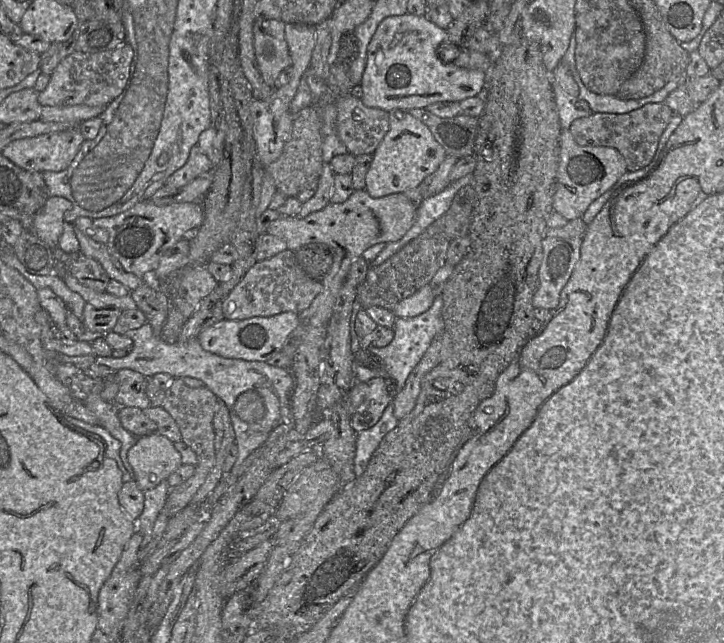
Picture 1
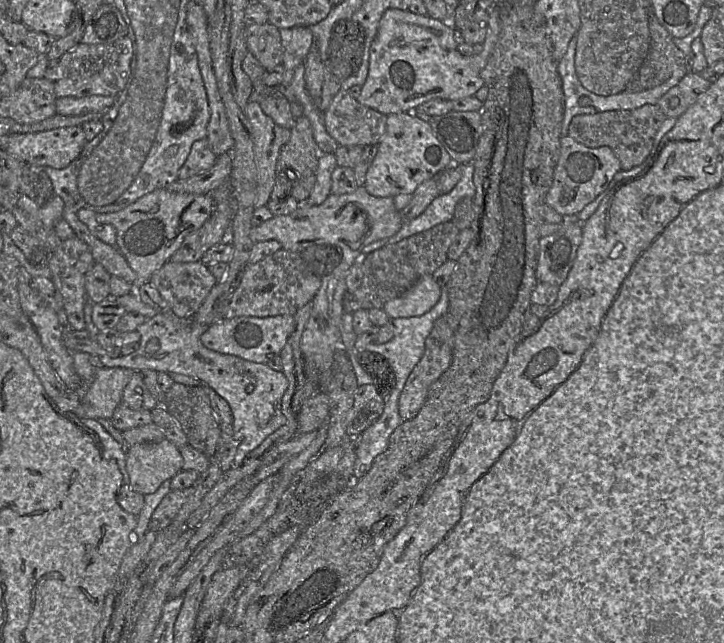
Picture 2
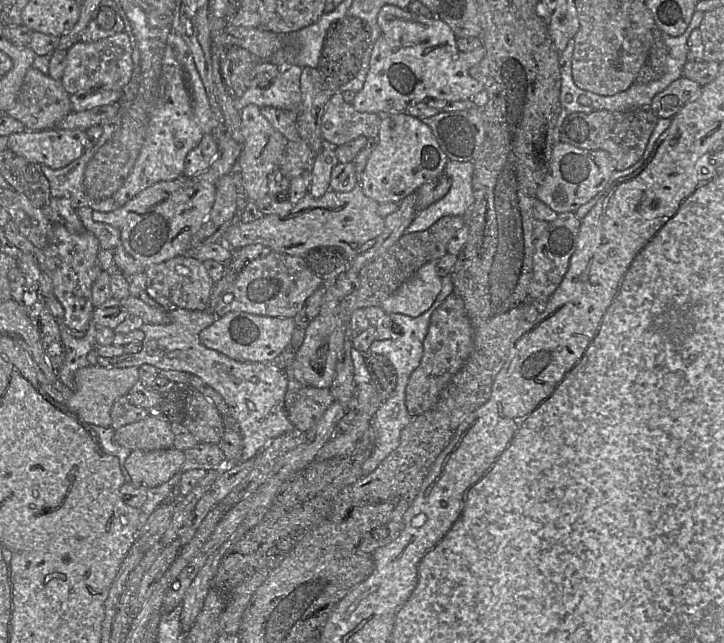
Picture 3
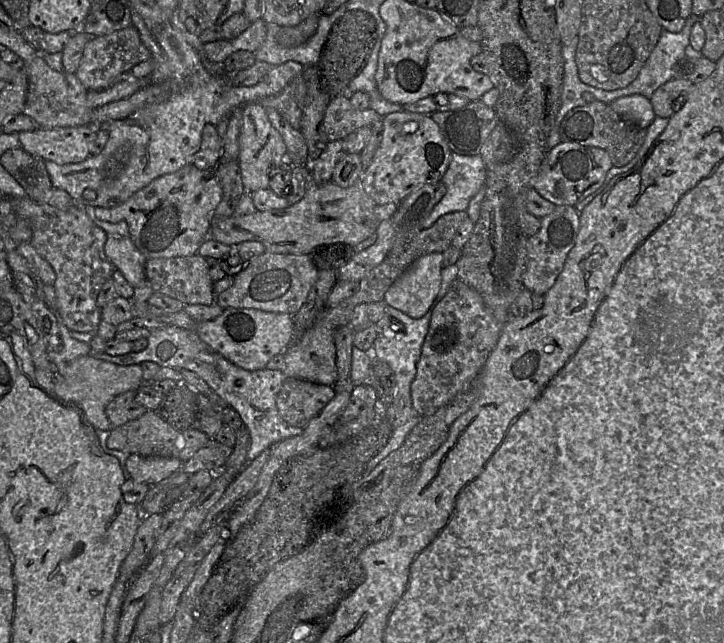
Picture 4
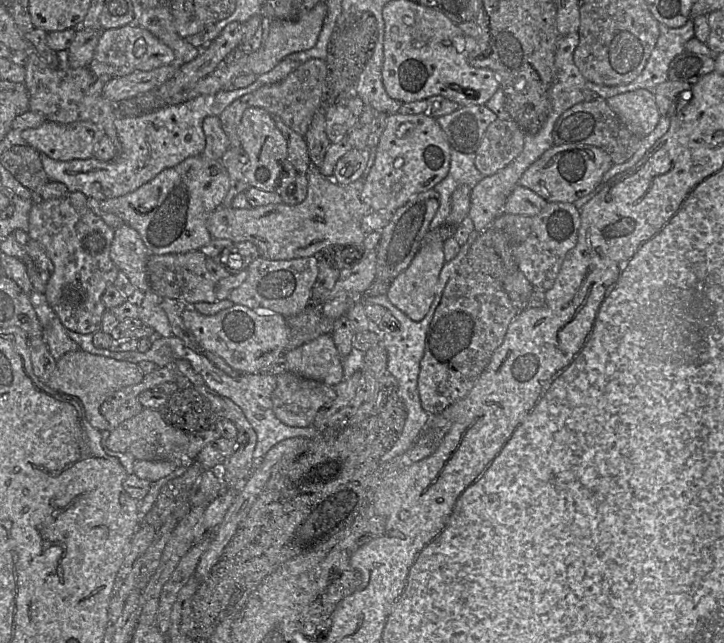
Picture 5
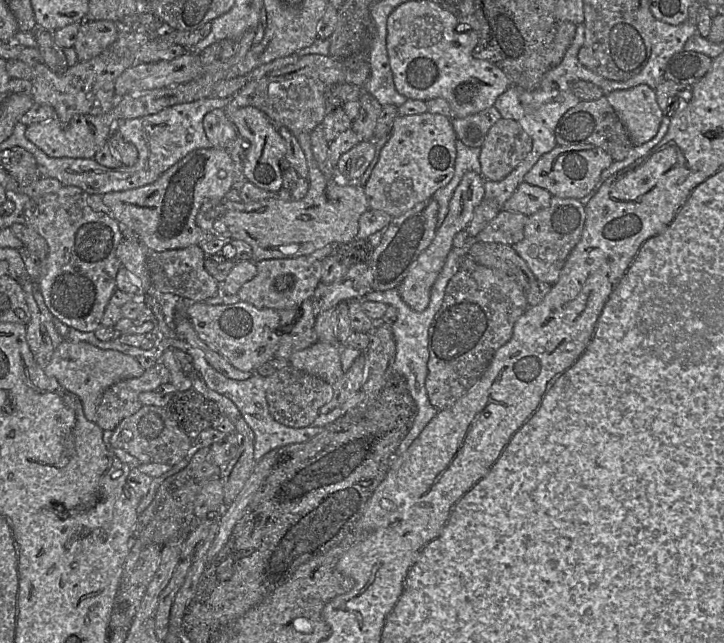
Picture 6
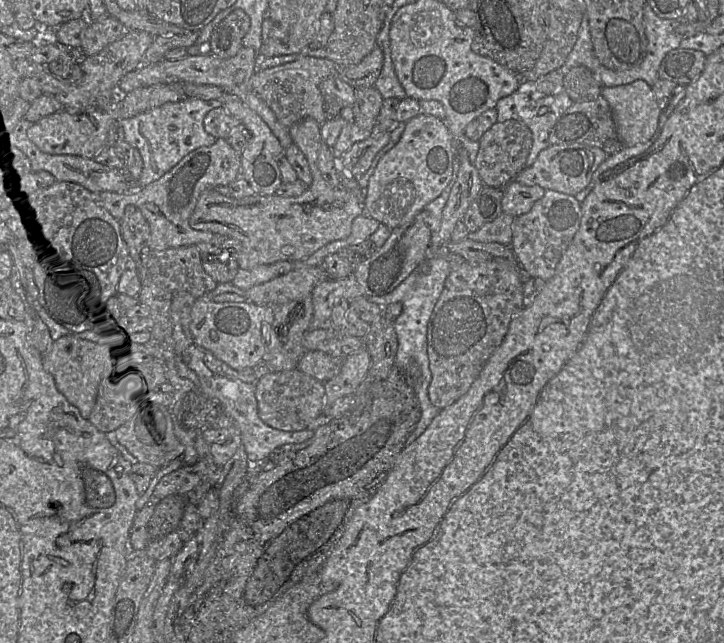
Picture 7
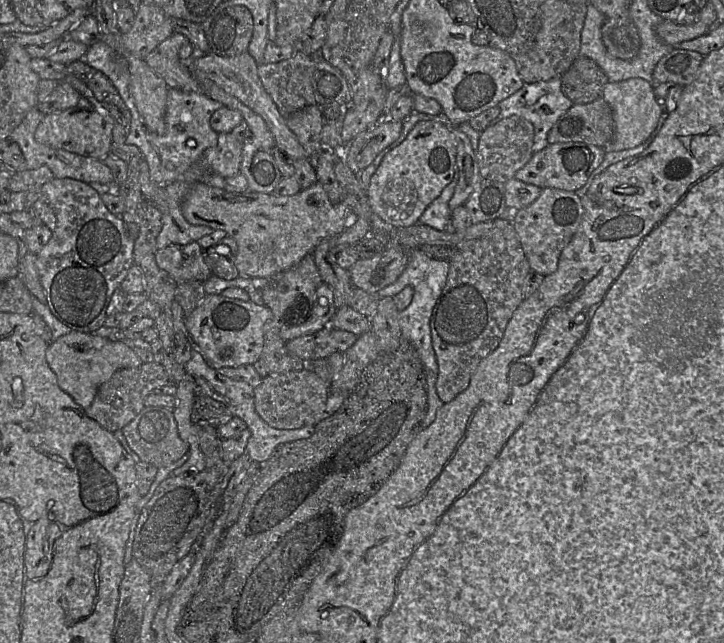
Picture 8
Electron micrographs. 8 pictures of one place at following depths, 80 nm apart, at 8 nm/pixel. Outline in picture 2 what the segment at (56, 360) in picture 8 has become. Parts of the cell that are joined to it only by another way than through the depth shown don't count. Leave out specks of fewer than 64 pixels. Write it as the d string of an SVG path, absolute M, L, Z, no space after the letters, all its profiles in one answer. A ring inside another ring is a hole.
M102 368L95 371L95 377L79 406L79 418L110 419L118 405L122 403L123 390L129 383L134 371L128 368Z

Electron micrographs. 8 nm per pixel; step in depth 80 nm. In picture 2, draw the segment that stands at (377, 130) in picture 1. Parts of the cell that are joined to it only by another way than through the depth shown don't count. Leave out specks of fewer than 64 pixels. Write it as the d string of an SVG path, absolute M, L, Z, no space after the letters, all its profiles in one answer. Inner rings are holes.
M340 89L324 112L325 128L339 145L378 144L386 131L387 115L362 105Z

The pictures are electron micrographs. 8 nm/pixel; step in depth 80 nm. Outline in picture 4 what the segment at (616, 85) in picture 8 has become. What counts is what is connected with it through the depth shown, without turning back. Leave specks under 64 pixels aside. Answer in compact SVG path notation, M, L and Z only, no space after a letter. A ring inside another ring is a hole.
M639 94L620 97L609 105L624 120L645 129L656 117L649 99Z

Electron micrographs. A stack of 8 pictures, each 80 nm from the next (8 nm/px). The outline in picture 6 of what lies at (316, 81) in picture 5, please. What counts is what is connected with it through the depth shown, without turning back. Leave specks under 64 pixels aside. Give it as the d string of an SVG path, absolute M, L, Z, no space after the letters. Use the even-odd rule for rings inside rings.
M311 54L298 62L273 71L259 80L248 81L224 109L227 117L238 109L252 106L266 114L276 126L285 126L295 136L311 133L321 125L326 115L325 94L334 84L348 83L362 88L370 76L369 63L358 69L347 69L341 60L331 56Z

